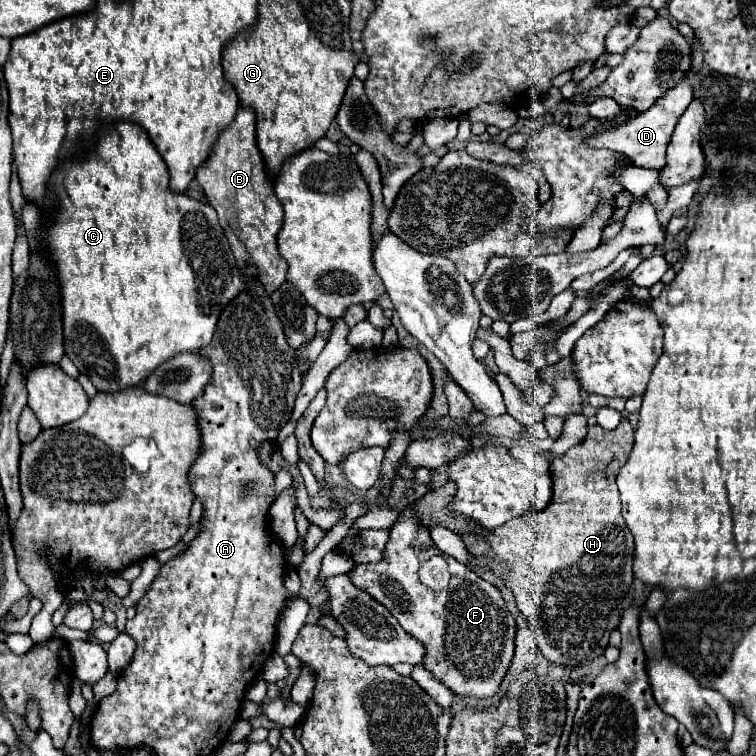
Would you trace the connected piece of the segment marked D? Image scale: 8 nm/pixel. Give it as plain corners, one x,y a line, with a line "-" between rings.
693,46
693,70
685,76
685,82
679,82
673,90
669,90
669,94
665,94
665,98
661,98
661,102
653,104
645,114
637,114
633,120
629,120
627,124
619,126
613,132
601,132
601,134
593,134
589,138
589,148
609,148
615,152
623,152
631,158
631,162
635,166
641,168
653,168
653,170
661,170
661,166
665,166
665,150
669,146
669,138
681,118
681,114
687,110
687,106
693,100
693,92
691,92
691,80
695,76
697,66
703,62
703,54
701,48

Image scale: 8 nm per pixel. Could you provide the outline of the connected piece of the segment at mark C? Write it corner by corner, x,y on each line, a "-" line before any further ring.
115,122
113,126
101,128
97,134
97,146
93,150
81,154
81,158
69,160
65,164
65,172
63,172
63,168
53,172
49,188
57,190
59,202
61,202
61,208
55,214
55,218
45,220
37,206
33,206
29,202
23,204
23,222
27,228
29,244
31,246
47,244
47,256
51,262
55,262
55,266
59,270
59,284
61,284
61,296
63,296
65,354
73,360
73,364
79,368
81,374
91,378
91,382
95,384
95,388
99,392
111,392
111,394
143,384
157,366
161,366
163,362
171,360
173,356
177,356
181,352
197,352
197,350
205,348
213,338
213,332
215,332
215,326
217,326
217,320
219,320
219,314
223,312
223,308
237,294
241,294
245,290
241,270
237,268
237,262
235,262
229,242
223,234
223,228
217,222
217,214
215,214
213,206
195,202
185,194
175,194
169,190
167,166
165,166
163,158
159,156
159,152
155,150
155,146
147,138
149,136
139,126
131,126
131,122

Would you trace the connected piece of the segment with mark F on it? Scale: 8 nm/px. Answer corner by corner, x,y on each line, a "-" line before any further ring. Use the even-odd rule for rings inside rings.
409,504
401,512
395,526
391,528
391,538
389,538
389,546
385,548
385,558
377,564
355,564
353,570
349,572
349,578
359,590
365,590
369,596
373,596
377,602
381,602
409,634
413,634
417,640
425,642
427,654
425,654
423,664
427,670
433,672
433,676
437,680
445,682
455,694
463,694
463,696
493,698
497,694
499,684
513,658
513,642
515,642
515,632
517,632
515,618
509,614
505,600
501,598
501,592
495,586
485,582
481,576
477,576
471,568
463,566
461,562
457,562
453,556
443,554
433,544
433,540
429,536
429,528
417,520
415,504
-
437,554
447,560
449,574
451,574
449,586
443,590
431,590
425,584
421,584
421,580
419,580
421,564

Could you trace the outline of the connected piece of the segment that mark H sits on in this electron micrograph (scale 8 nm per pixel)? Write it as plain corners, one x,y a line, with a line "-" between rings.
621,420
621,424
611,432
603,430
599,424
589,426
585,442
581,442
581,446
575,446
561,458
551,458
549,452
545,452
547,460
551,462
553,478
553,496
549,506
537,512
535,518
527,518
523,514
491,530
485,540
493,546
493,556
477,556
481,560
487,560
493,574
497,574
499,578
501,562
511,568
511,578
505,580
505,584
515,594
521,614
531,622
531,630
535,632
535,640
541,652
553,662
577,664
603,656
603,650
609,644
609,634
619,624
621,604
635,580
635,544
621,516
621,500
615,476
617,470
627,462
631,448
633,428
629,420

